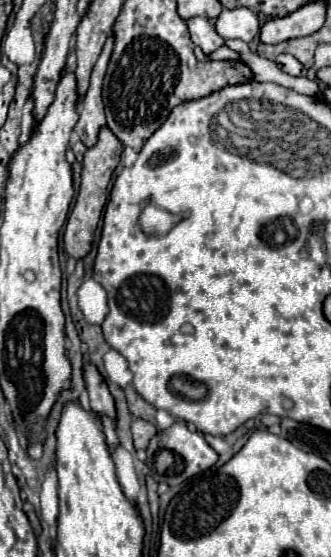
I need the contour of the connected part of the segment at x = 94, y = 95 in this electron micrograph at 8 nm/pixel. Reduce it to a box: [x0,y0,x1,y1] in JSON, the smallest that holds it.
[75,37,113,149]

